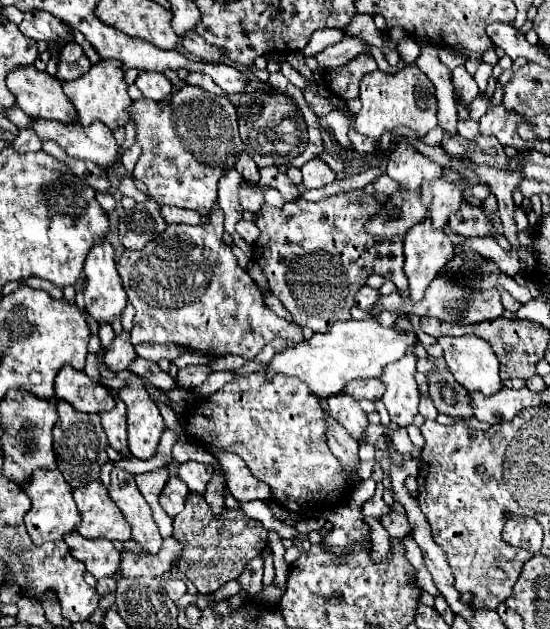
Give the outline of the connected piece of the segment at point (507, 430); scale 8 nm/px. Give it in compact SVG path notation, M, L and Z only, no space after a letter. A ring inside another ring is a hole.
M426 420L420 428L426 444L422 448L420 458L420 472L418 472L418 504L424 512L434 542L446 552L448 564L452 568L456 590L458 592L472 592L474 594L474 608L490 608L496 610L500 602L504 602L512 594L512 586L516 584L524 564L530 560L530 552L522 552L520 548L512 548L502 540L502 526L514 518L520 516L520 498L514 494L514 490L504 484L504 452L508 452L508 440L522 440L526 434L526 420L510 420L504 424L494 426L494 434L480 434L478 430L472 430L464 424L454 426L442 426L438 422ZM482 464L488 468L488 476L476 474L476 466Z

